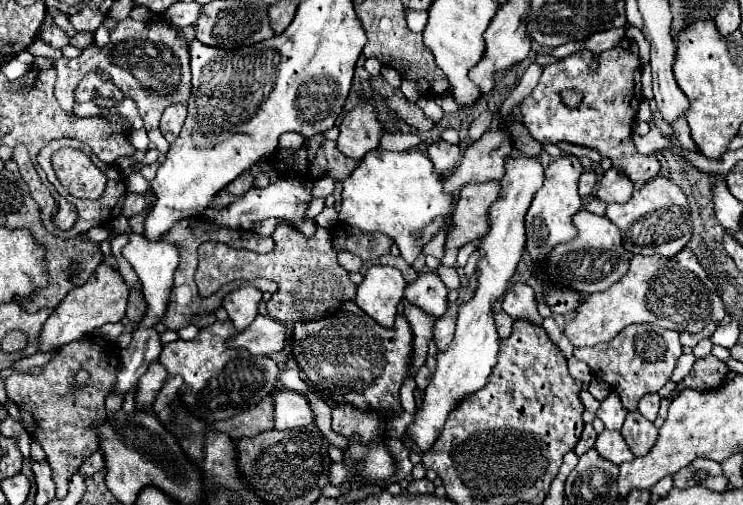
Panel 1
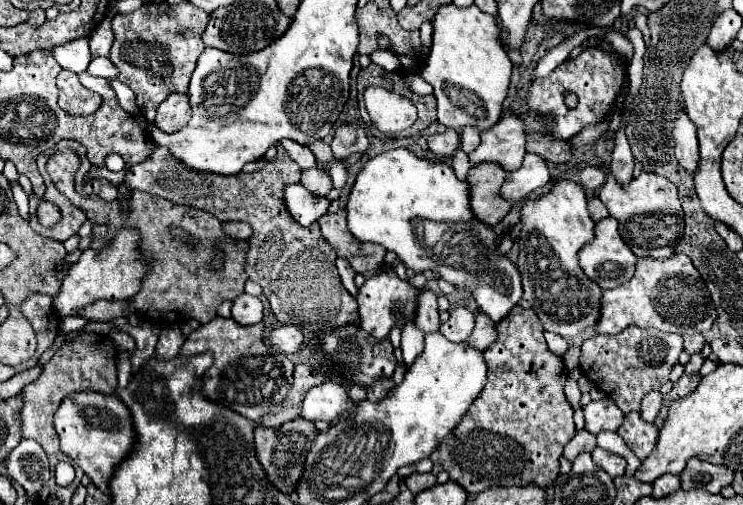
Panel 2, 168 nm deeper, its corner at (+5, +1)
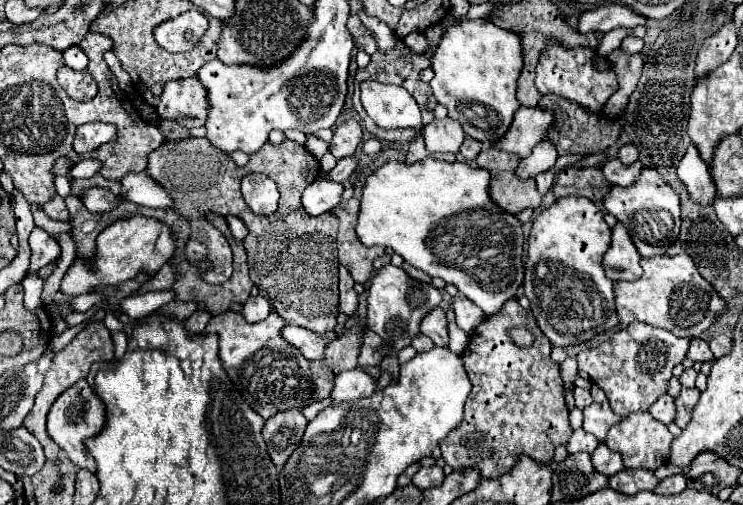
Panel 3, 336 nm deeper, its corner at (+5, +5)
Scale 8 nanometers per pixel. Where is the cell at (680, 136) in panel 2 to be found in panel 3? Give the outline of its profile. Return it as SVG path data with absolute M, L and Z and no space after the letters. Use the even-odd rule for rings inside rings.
M692 144L688 146L688 150L678 166L678 178L686 186L692 202L708 206L716 198L716 184L712 182L708 164L698 156L696 146L692 146Z

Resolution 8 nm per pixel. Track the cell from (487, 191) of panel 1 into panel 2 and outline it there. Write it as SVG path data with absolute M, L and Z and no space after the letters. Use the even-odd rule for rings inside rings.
M492 162L470 168L466 182L470 184L470 210L476 220L496 226L510 210L510 204L500 198L500 186L506 172Z

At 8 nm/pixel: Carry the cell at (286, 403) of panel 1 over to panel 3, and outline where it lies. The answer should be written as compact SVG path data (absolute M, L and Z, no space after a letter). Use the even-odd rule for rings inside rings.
M348 370L336 376L332 400L334 402L358 400L358 398L372 396L374 392L376 392L376 378L372 378L364 370Z

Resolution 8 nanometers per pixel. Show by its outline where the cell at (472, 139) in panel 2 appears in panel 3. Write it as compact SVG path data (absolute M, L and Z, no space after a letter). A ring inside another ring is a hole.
M466 138L466 140L462 142L462 146L460 146L460 154L462 154L468 162L472 162L472 160L480 154L480 150L482 150L482 144L480 144L480 142L474 142L472 138Z

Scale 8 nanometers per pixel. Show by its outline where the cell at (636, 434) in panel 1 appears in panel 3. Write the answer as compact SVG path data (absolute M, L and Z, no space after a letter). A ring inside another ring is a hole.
M636 412L626 418L622 418L620 424L612 426L608 436L606 436L606 446L624 458L626 468L646 468L646 470L656 470L662 464L668 464L668 454L670 454L670 444L674 436L668 432L668 428L654 420L648 412Z

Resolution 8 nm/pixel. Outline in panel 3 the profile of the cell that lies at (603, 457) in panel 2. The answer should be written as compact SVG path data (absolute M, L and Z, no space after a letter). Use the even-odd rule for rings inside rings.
M600 444L594 452L592 452L592 464L594 464L594 470L604 474L604 476L614 476L618 474L620 470L624 470L624 464L622 464L622 458L620 454L612 452L606 444Z

